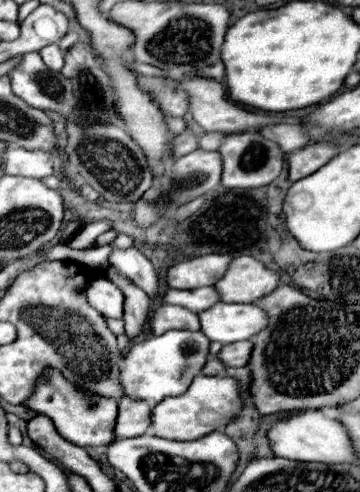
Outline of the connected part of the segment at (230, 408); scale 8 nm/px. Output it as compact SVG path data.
M196 376L180 396L168 396L152 410L152 432L170 440L198 440L214 430L222 430L242 410L238 380L230 376Z

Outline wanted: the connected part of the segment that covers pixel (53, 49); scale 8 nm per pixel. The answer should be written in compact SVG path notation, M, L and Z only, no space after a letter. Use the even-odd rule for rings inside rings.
M50 44L48 48L42 48L40 54L42 54L44 64L46 64L50 70L54 70L54 72L60 72L60 70L62 70L62 66L64 66L64 54L62 54L62 50L58 48L58 44Z

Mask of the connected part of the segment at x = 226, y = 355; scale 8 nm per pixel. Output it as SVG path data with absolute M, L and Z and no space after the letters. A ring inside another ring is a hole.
M248 340L248 342L226 344L218 356L228 366L246 366L250 362L250 354L252 354L252 342Z

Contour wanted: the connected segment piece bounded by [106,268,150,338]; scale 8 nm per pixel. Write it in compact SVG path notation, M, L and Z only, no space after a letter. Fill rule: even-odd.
M110 268L106 276L114 284L118 284L118 288L126 296L126 312L124 312L126 336L128 338L140 336L150 318L150 298L144 292L140 292L140 288L136 288L132 282L128 282L128 278L124 278L116 268Z

